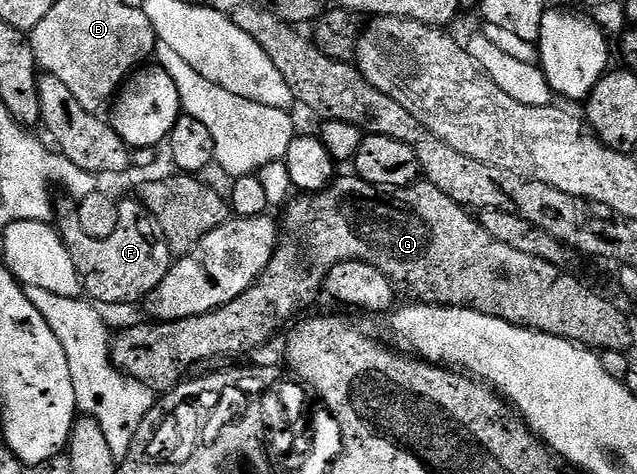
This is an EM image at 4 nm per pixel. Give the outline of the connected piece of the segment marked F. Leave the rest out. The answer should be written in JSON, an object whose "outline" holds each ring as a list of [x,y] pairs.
{"outline":[[[65,199],[65,202],[62,205],[60,202],[55,209],[55,228],[61,234],[61,239],[70,252],[71,259],[74,260],[84,292],[88,300],[101,307],[133,305],[136,301],[144,302],[149,294],[155,291],[155,287],[163,283],[167,271],[173,266],[175,260],[175,254],[169,250],[169,244],[163,235],[163,227],[159,227],[159,219],[155,219],[155,215],[139,199],[132,200],[120,202],[119,227],[107,239],[91,239],[91,235],[83,231],[77,218],[77,205],[72,200]]]}

